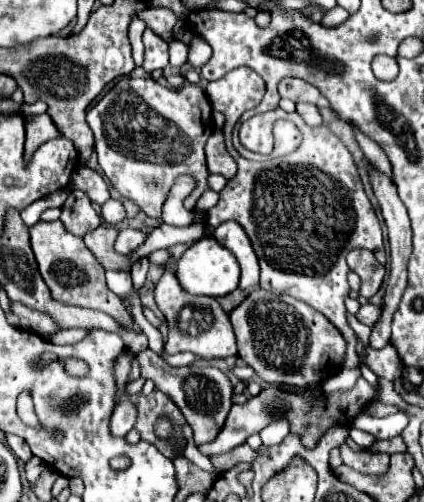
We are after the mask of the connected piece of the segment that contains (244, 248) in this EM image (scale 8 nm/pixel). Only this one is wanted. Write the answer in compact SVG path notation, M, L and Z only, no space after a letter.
M226 221L226 223L222 223L220 227L216 227L214 239L216 239L220 245L228 247L228 249L234 253L234 257L238 259L240 269L242 269L240 289L258 285L258 279L260 279L258 257L256 257L256 253L254 253L254 249L252 249L252 243L250 243L248 235L244 233L242 225L236 223L236 221Z

